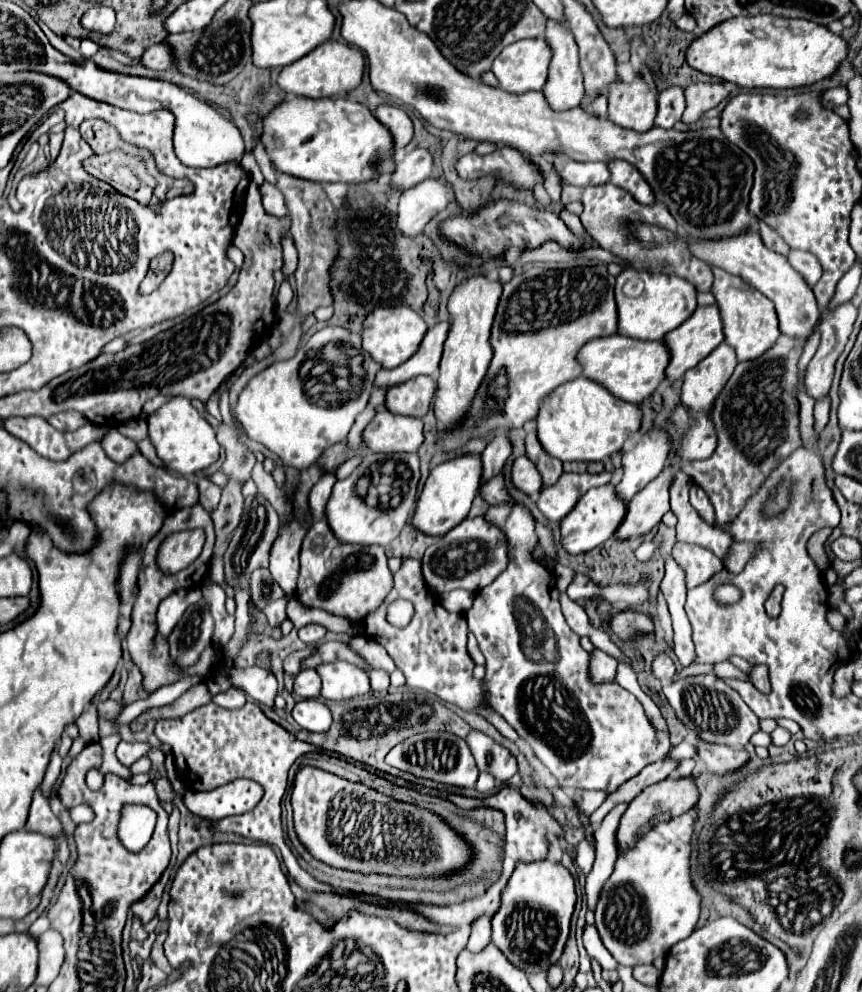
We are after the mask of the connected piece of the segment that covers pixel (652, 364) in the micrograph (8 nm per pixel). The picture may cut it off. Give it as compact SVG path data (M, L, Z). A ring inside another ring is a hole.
M624 335L600 337L586 343L580 353L578 361L584 367L584 377L602 383L612 395L630 403L642 403L644 399L652 397L658 385L666 379L666 367L670 363L670 351L664 339L658 341L642 341Z

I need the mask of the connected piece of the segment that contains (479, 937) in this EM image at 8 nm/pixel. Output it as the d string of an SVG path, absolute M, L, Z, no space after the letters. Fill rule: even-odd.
M486 915L478 917L472 925L476 925L476 927L470 933L466 949L468 951L482 951L490 943L490 933L492 933L492 929L490 929L490 917L486 917Z

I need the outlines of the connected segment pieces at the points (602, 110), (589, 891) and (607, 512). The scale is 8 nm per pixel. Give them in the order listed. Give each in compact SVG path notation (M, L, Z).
M606 93L604 95L600 95L600 99L593 99L592 103L588 107L588 111L594 115L594 117L602 118L606 117L606 105L608 105L608 101L606 101Z
M626 803L616 805L604 817L604 821L594 829L594 853L596 853L596 859L594 859L592 871L586 875L586 887L584 887L586 901L588 901L590 909L596 909L600 889L602 889L604 881L610 877L610 873L614 869L616 853L618 853L618 847L616 847L616 829L618 829L620 817L624 815L626 809L628 809Z
M612 483L590 489L574 507L574 511L570 511L562 521L560 521L560 535L562 535L562 545L568 553L586 553L592 551L594 547L598 547L600 543L604 543L606 539L610 539L616 529L620 527L620 523L626 517L626 501L620 499L616 495L616 487Z

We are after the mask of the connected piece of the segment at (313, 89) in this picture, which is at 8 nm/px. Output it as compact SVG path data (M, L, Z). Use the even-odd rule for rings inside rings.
M326 41L308 55L304 55L304 59L298 59L296 63L284 67L278 73L276 83L290 95L320 99L342 95L346 91L356 89L362 81L362 73L364 73L364 57L356 47L338 41Z

